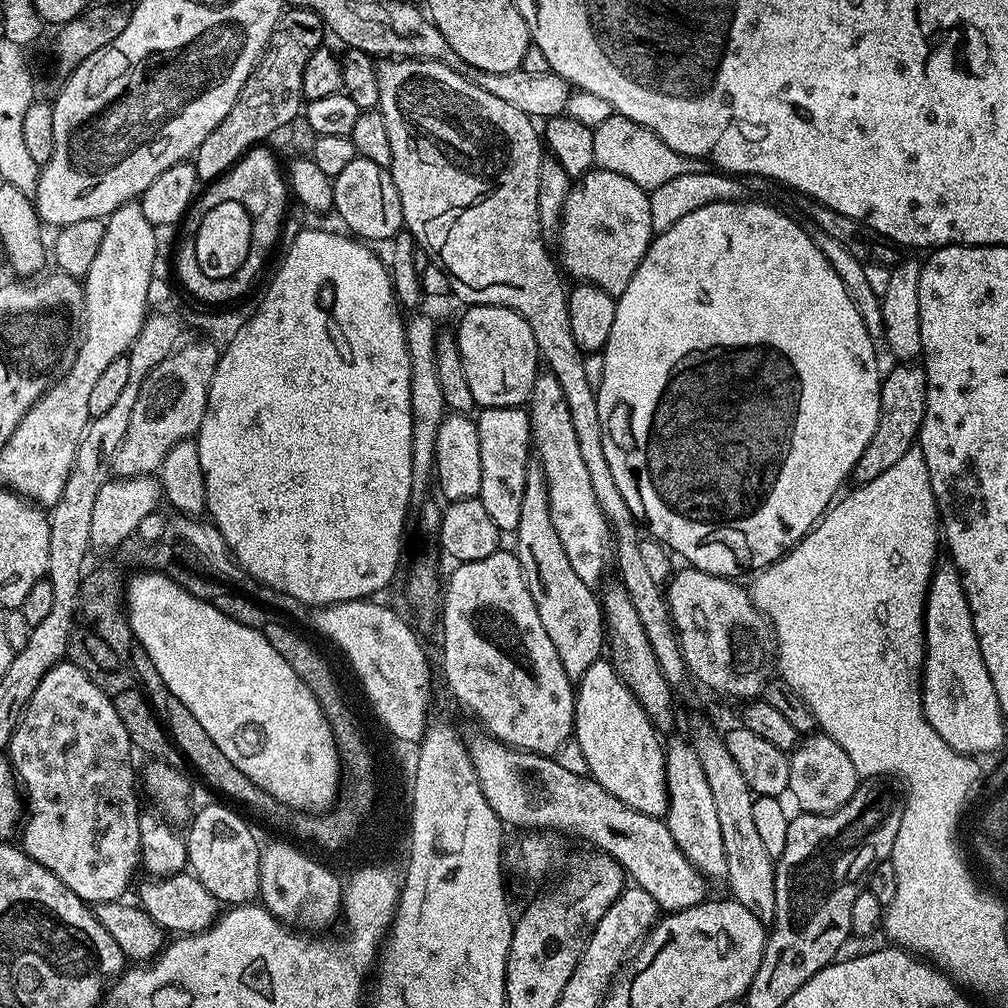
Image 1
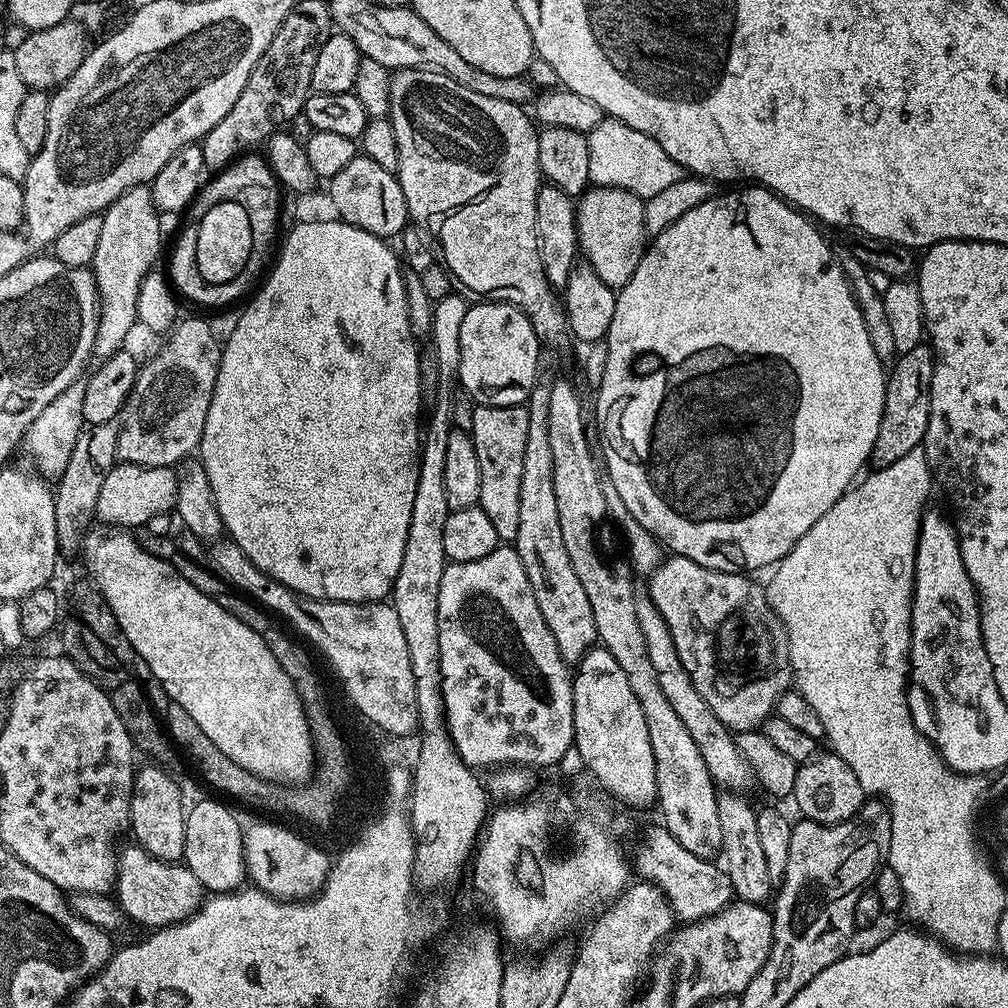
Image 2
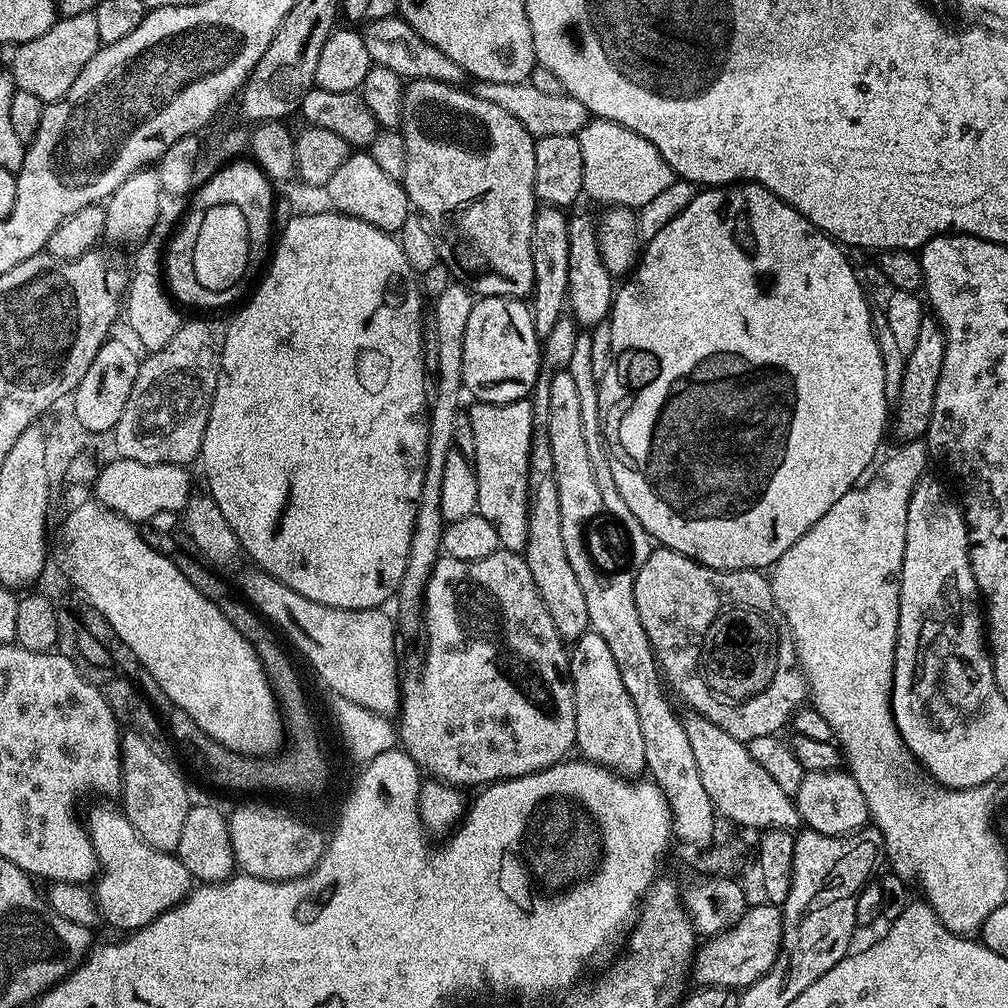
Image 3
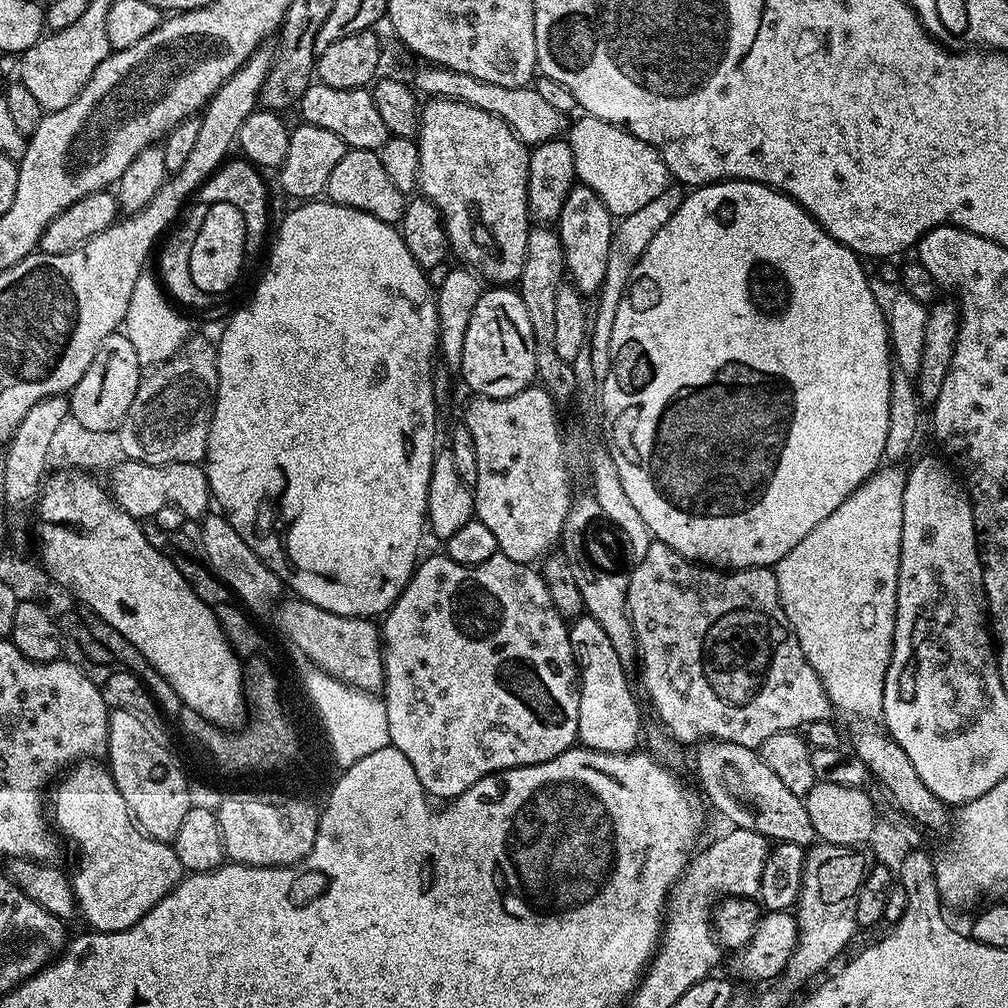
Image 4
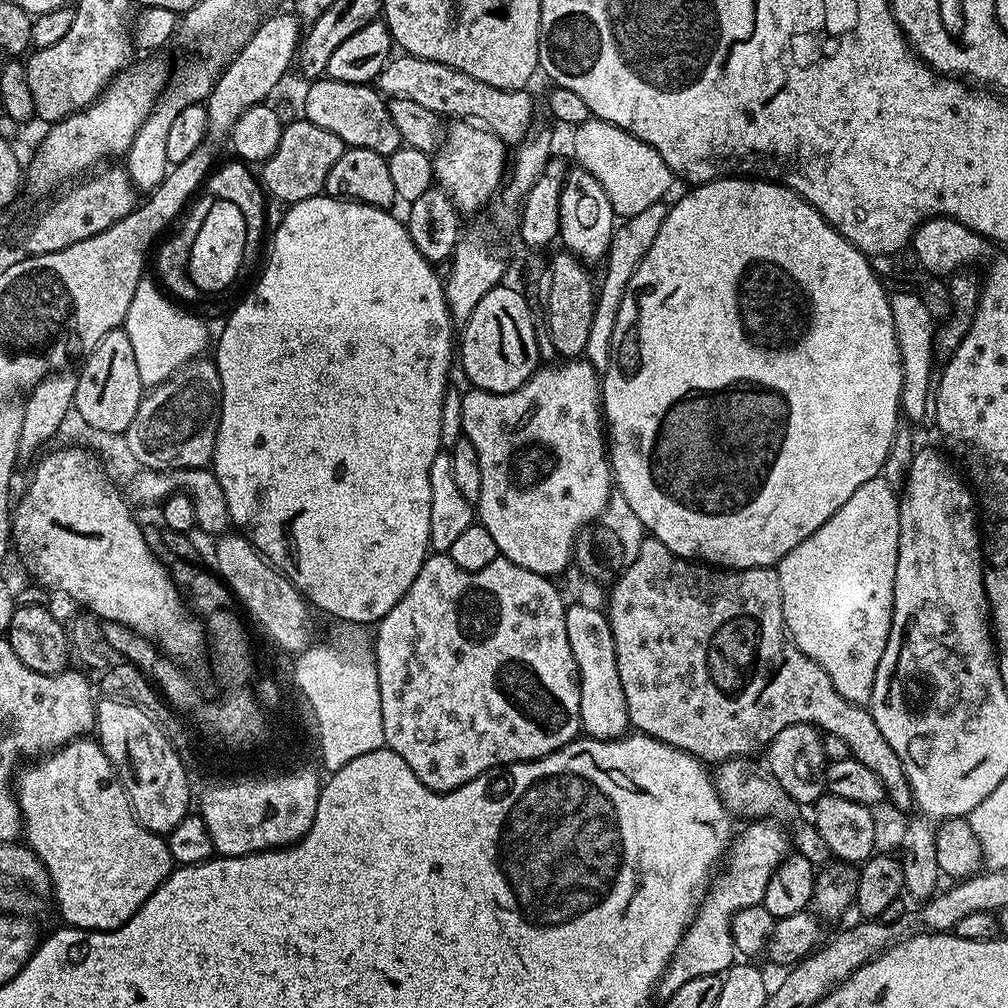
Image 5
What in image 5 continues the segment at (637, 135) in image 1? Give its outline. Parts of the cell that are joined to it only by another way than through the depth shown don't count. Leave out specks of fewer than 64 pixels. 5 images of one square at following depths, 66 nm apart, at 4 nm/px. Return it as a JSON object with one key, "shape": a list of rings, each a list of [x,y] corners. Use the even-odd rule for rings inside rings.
{"shape":[[[595,118],[575,125],[573,132],[576,132],[572,136],[572,156],[576,159],[573,161],[598,178],[598,186],[606,190],[606,198],[610,198],[610,206],[617,217],[639,214],[646,206],[661,203],[671,190],[674,177],[670,166],[662,162],[662,154],[658,154],[654,146],[642,142],[634,134]]]}

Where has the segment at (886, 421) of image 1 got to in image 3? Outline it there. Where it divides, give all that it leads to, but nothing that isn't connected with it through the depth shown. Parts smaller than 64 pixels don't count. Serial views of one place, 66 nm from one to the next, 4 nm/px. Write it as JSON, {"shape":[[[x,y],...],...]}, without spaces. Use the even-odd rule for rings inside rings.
{"shape":[[[925,315],[921,323],[921,330],[918,333],[918,340],[914,344],[914,348],[906,354],[900,399],[895,401],[894,404],[894,424],[896,420],[896,436],[900,439],[900,442],[915,441],[917,439],[915,436],[923,437],[927,433],[930,414],[934,410],[934,390],[938,390],[938,378],[942,374],[942,358],[946,358],[944,332],[940,329],[940,322],[935,316]]]}

